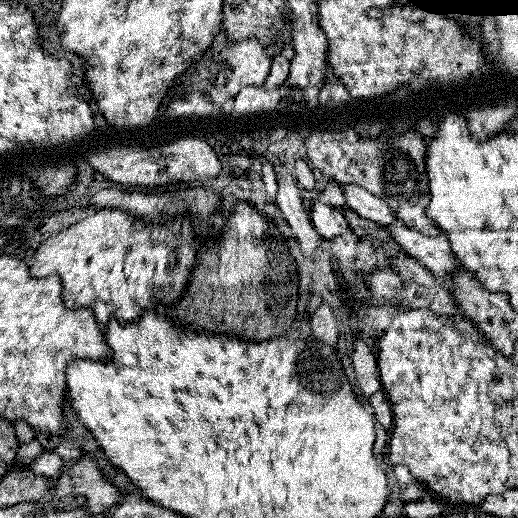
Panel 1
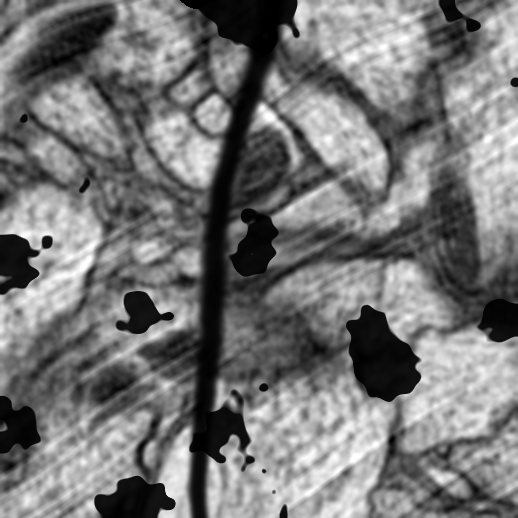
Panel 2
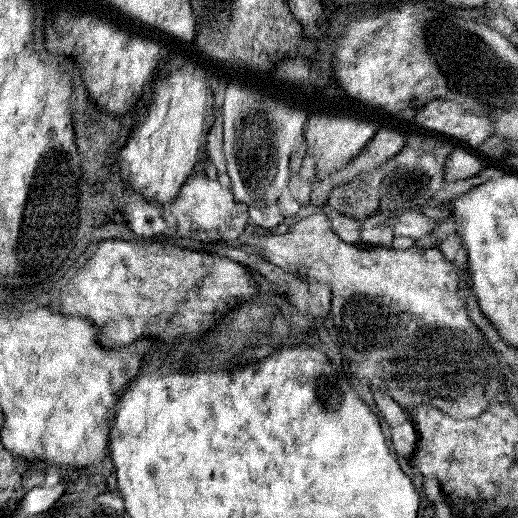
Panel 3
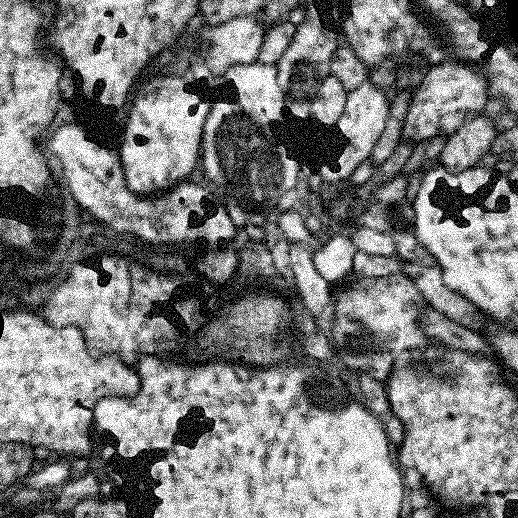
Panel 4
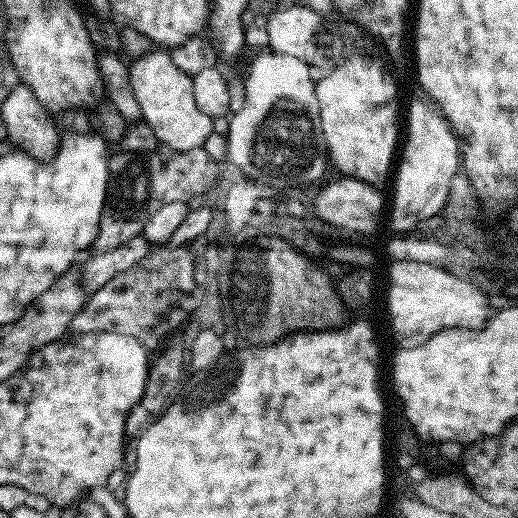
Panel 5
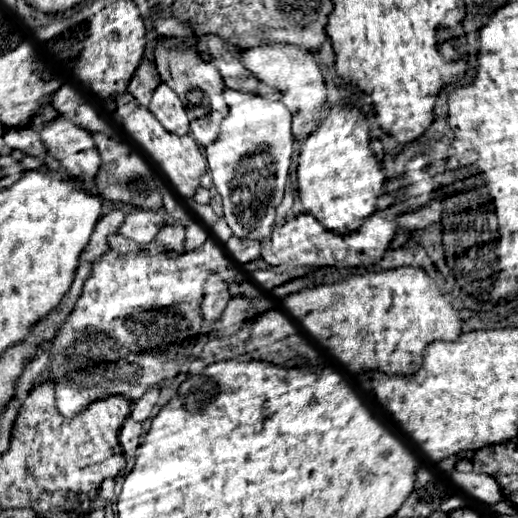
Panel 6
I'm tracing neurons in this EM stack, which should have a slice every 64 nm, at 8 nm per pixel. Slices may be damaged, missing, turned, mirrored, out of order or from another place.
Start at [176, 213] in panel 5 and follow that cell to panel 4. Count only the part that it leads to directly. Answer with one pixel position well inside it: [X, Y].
[372, 244]

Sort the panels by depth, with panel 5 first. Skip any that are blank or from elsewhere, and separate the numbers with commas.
5, 1, 4, 2, 6, 3

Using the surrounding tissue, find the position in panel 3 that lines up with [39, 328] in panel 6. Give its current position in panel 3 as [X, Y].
[498, 333]

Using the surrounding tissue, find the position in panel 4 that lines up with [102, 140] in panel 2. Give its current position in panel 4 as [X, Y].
[418, 132]

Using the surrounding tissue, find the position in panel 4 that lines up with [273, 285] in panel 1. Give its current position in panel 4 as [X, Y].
[278, 319]

